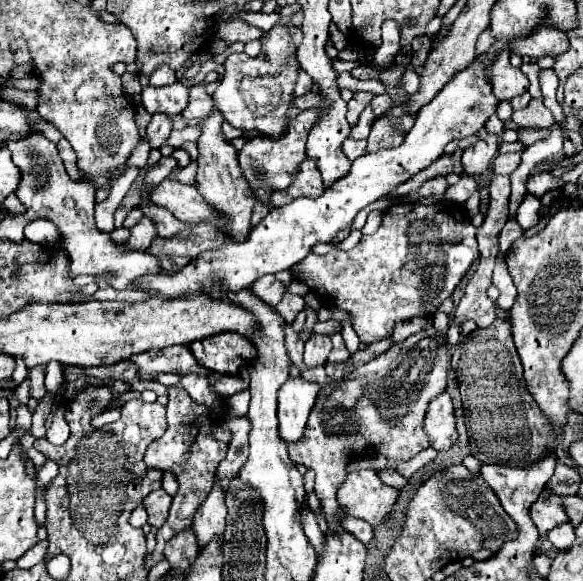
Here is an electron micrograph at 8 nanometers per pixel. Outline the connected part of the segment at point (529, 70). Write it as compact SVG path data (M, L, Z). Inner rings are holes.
M523 62L521 64L521 72L529 78L529 94L533 98L539 98L541 96L541 88L539 88L539 72L541 72L541 68L537 64Z

